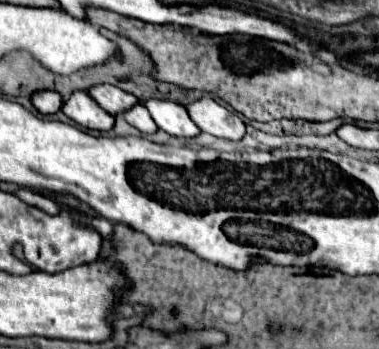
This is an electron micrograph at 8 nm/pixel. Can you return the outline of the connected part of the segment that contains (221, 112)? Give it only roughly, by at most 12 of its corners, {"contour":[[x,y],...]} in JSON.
{"contour":[[211,97],[187,111],[203,133],[231,141],[245,135],[239,115]]}

